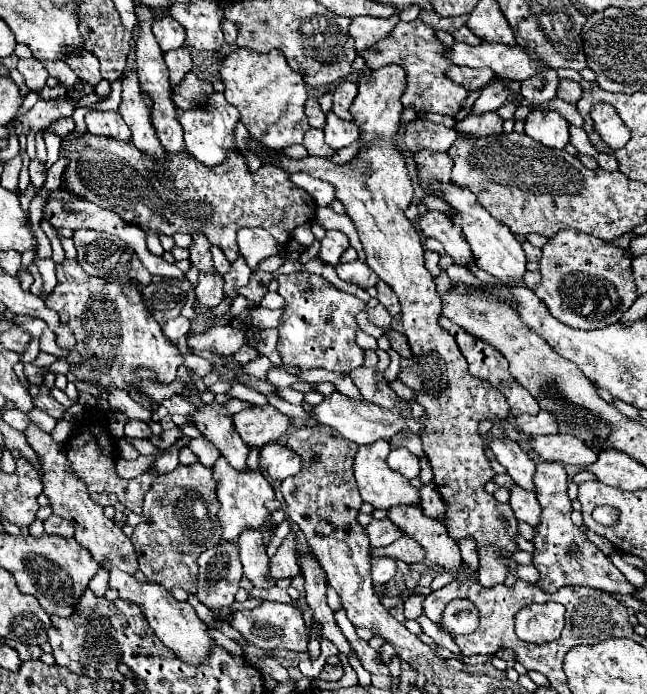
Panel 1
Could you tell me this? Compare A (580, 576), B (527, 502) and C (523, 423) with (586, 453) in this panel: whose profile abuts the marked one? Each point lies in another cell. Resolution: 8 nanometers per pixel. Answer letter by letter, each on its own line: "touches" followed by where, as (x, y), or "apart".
A: touches (553, 461)
B: apart
C: touches (543, 434)

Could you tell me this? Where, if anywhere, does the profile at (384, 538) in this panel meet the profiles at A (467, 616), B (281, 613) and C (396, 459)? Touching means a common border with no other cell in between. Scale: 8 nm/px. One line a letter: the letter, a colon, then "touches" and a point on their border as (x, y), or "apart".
A: apart
B: apart
C: apart

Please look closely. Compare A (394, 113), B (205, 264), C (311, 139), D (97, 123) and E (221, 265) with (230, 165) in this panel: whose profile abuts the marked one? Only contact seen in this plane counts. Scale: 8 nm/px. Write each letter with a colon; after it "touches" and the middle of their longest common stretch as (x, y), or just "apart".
A: touches (279, 166)
B: touches (205, 235)
C: apart
D: touches (107, 136)
E: touches (222, 252)

